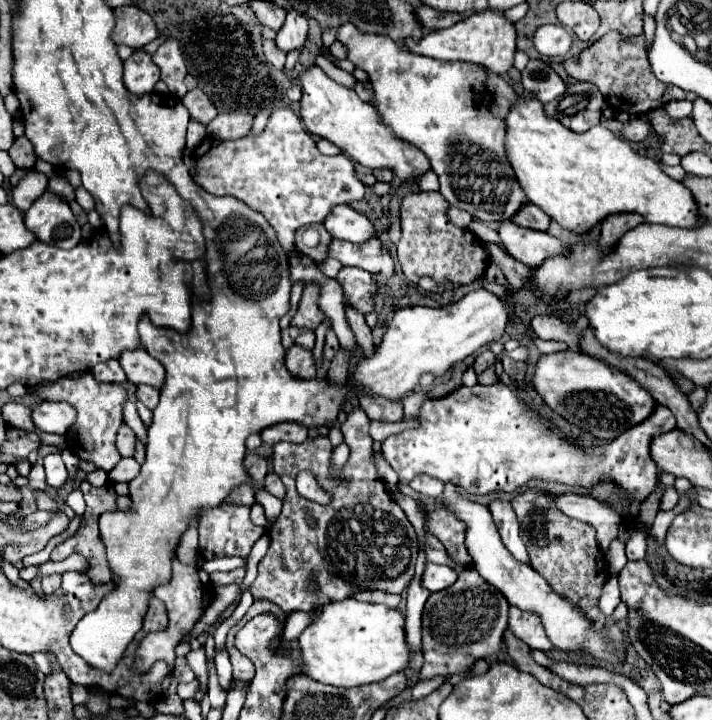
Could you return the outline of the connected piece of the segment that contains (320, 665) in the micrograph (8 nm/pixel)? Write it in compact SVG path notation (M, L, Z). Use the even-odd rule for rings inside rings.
M349 597L321 603L313 613L313 621L299 637L303 675L335 687L359 687L407 667L409 647L403 631L403 615L397 609Z

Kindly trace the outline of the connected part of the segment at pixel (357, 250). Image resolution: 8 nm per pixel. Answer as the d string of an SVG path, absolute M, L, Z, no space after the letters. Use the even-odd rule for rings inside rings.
M331 239L327 255L343 265L353 265L369 273L385 273L387 277L395 273L395 263L379 239L369 239L367 243Z

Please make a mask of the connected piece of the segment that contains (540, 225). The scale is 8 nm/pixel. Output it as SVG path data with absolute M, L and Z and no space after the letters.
M525 203L515 215L513 215L513 223L521 225L521 227L529 227L529 229L539 229L539 231L547 231L549 227L549 217L533 203Z

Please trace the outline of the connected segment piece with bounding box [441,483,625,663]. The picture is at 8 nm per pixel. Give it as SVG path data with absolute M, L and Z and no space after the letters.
M453 483L445 485L443 491L443 505L445 511L453 513L459 521L465 523L467 531L465 531L465 543L467 543L467 551L473 559L471 567L493 587L497 587L511 605L523 609L523 611L535 611L541 615L541 623L545 627L547 637L551 639L551 643L561 649L561 651L585 651L593 657L605 659L609 663L619 663L625 657L625 645L623 645L623 633L619 629L617 623L607 623L603 629L595 629L591 627L589 619L585 619L585 615L575 607L569 605L561 595L557 595L545 579L541 579L531 565L525 565L521 561L517 561L503 545L501 535L497 531L497 525L491 517L491 511L487 505L475 503L471 499L467 499L459 487L455 487Z

